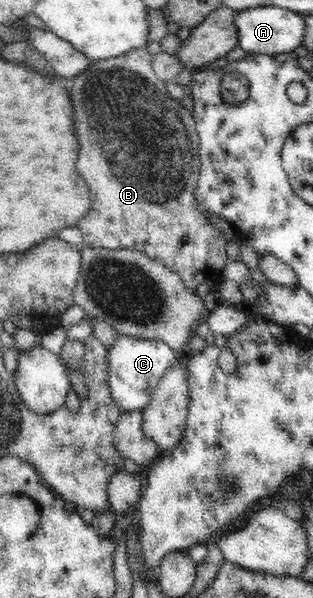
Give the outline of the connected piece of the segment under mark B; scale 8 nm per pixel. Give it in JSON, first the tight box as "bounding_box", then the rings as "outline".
{"bounding_box":[63,49,227,289],"outline":[[[133,49],[118,57],[96,60],[83,74],[63,83],[71,88],[75,102],[75,134],[79,134],[79,174],[90,190],[89,216],[79,222],[85,247],[127,249],[142,252],[175,270],[183,284],[195,289],[201,282],[221,280],[227,260],[227,239],[200,214],[195,204],[195,188],[200,176],[199,137],[193,113],[171,97],[152,67],[147,49]]]}

